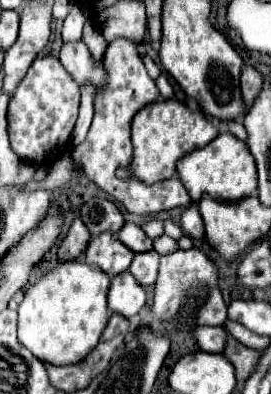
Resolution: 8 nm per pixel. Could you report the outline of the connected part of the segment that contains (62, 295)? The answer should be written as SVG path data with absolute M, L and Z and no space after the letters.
M71 260L59 262L43 274L19 304L19 342L39 360L51 364L75 364L95 346L111 316L107 308L107 290L111 278L99 268Z

